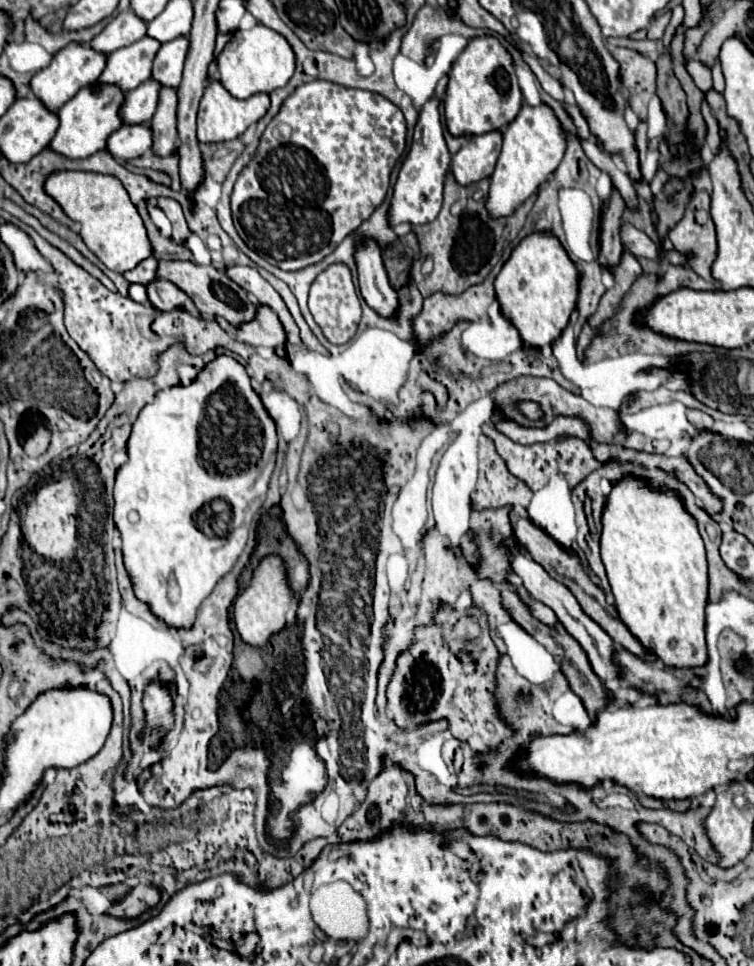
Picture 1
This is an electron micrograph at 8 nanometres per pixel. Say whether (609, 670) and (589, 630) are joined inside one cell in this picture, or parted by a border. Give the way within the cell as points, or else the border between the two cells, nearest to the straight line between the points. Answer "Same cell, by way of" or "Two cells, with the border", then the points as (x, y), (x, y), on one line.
Same cell, by way of (604, 644)

